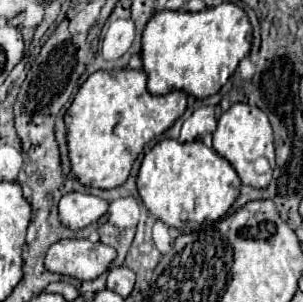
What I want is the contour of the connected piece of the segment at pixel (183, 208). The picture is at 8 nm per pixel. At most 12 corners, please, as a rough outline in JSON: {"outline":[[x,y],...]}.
{"outline":[[161,140],[137,190],[155,218],[213,224],[239,196],[233,166],[201,140]]}

